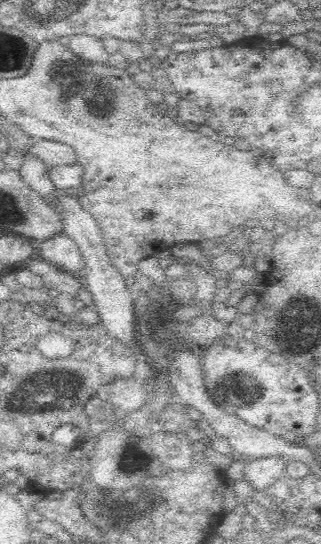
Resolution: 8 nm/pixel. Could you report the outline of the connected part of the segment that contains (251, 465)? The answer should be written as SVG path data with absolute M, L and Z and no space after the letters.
M280 456L261 457L258 459L248 459L238 463L236 467L244 467L244 477L250 481L254 489L264 489L272 485L282 473L284 473L284 461Z

